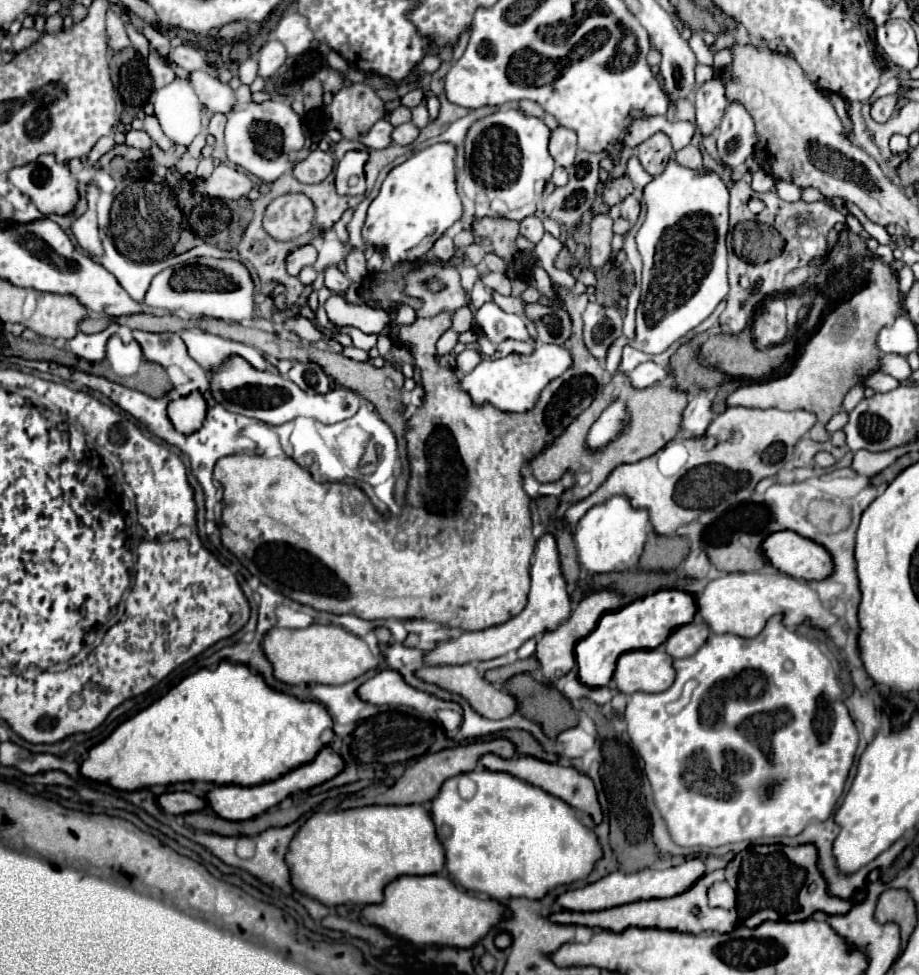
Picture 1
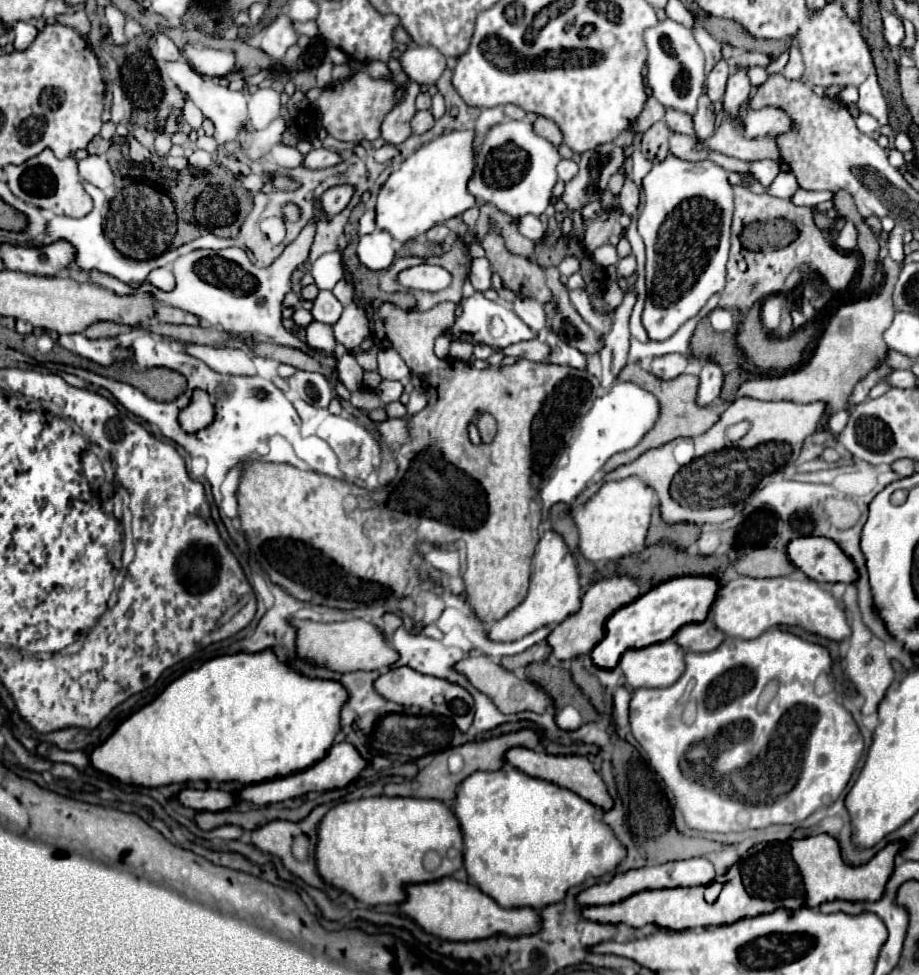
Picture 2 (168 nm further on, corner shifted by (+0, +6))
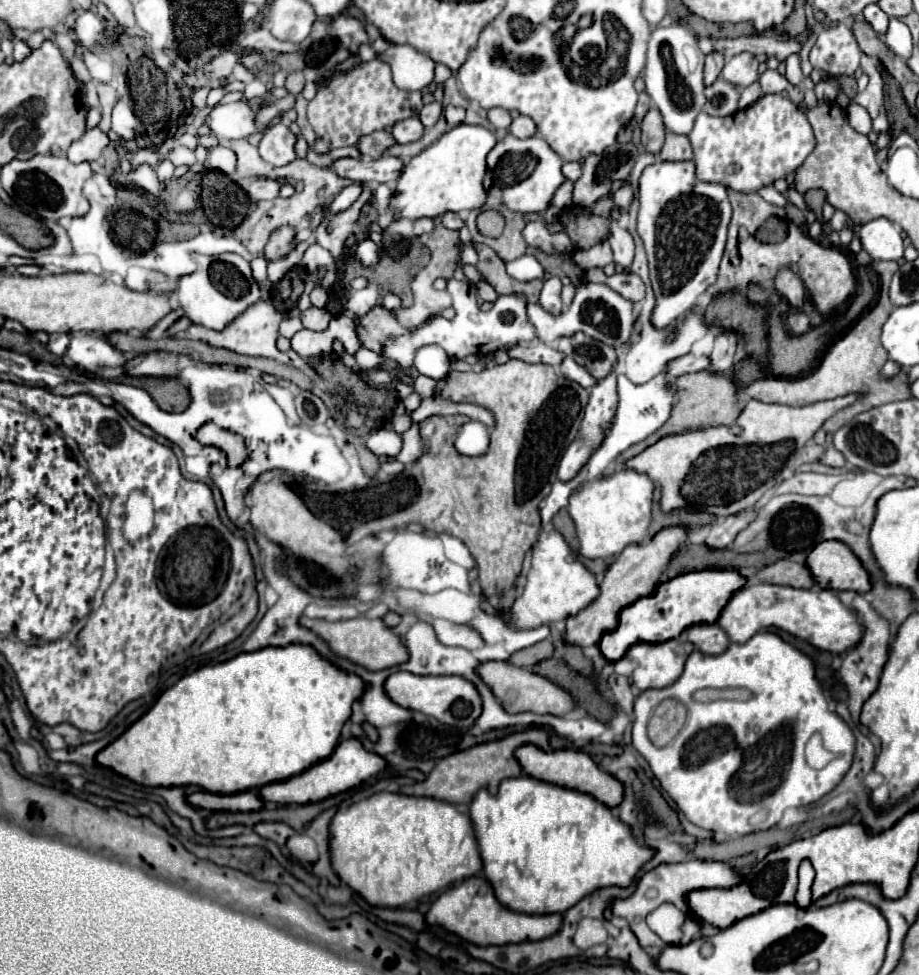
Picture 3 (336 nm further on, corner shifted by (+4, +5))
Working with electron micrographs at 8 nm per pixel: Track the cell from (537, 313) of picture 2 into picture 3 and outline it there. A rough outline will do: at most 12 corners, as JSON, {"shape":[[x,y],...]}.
{"shape":[[581,283],[571,307],[527,305],[541,341],[577,331],[631,343],[633,303],[605,283]]}

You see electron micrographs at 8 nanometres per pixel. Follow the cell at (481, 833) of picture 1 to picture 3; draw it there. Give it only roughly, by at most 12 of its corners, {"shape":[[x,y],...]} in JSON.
{"shape":[[527,775],[469,805],[519,913],[629,887],[655,855],[595,797]]}

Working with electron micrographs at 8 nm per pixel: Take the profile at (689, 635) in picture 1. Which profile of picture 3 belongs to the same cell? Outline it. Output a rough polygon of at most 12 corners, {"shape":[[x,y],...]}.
{"shape":[[717,623],[693,625],[685,637],[707,655],[721,655],[729,637]]}

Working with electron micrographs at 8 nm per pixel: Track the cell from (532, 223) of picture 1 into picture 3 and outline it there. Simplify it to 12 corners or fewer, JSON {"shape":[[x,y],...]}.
{"shape":[[529,221],[523,229],[527,245],[555,253],[551,231],[541,221]]}

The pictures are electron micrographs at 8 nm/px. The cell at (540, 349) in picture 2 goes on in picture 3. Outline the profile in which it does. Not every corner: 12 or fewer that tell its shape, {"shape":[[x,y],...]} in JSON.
{"shape":[[537,341],[515,345],[509,357],[561,365],[563,353]]}

